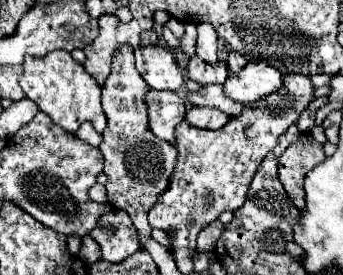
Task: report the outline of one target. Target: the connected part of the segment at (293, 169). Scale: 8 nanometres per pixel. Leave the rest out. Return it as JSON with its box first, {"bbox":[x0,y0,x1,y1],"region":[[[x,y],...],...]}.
{"bbox":[279,132,323,210],"region":[[[303,132],[279,158],[279,182],[299,210],[305,208],[303,178],[323,160],[323,146],[311,136],[311,132]]]}

